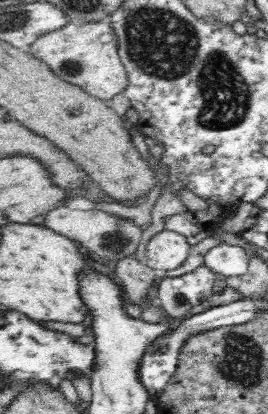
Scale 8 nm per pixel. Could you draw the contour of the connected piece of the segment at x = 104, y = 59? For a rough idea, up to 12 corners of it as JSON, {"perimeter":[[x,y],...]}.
{"perimeter":[[107,18],[72,20],[28,48],[63,80],[111,100],[128,85]]}

